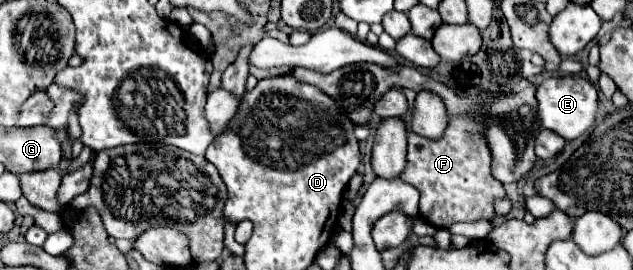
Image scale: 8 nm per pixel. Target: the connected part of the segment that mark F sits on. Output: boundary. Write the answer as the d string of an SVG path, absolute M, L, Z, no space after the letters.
M478 113L452 117L442 139L432 141L408 133L408 163L400 179L420 191L420 217L434 227L448 227L458 221L492 221L494 199L506 191L490 173L490 149L484 139L484 123Z

